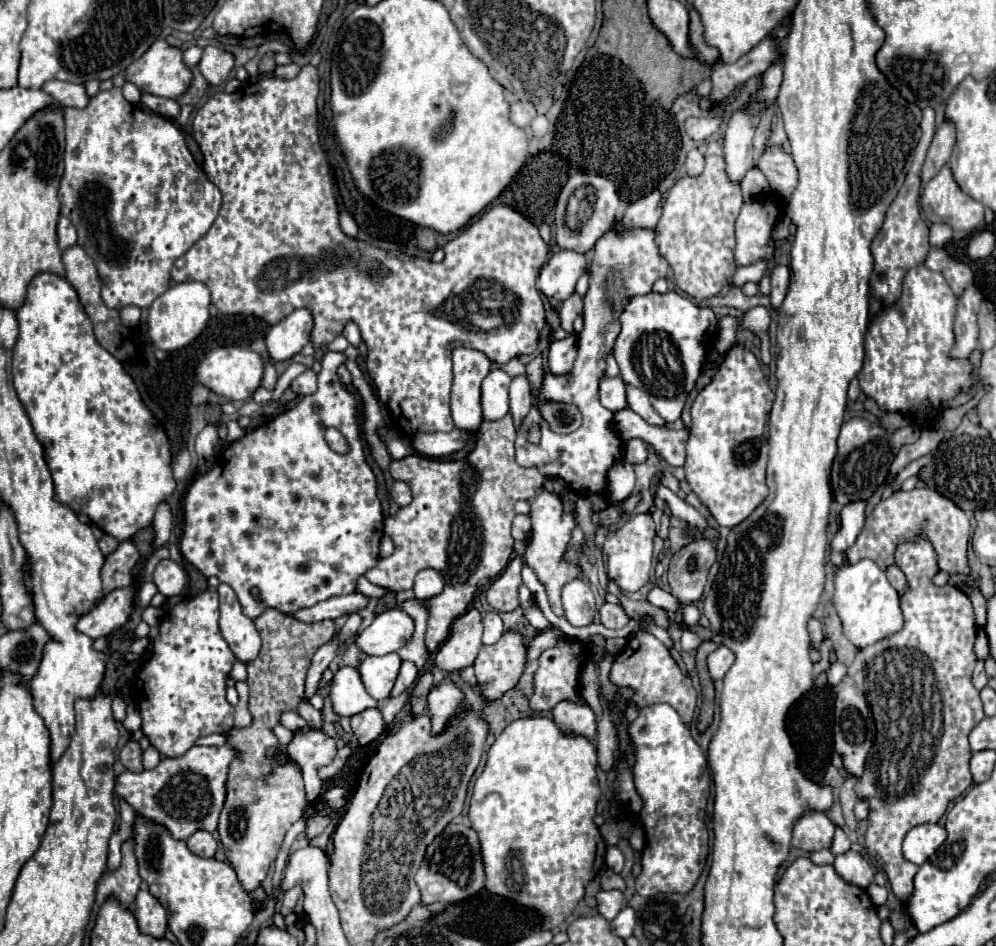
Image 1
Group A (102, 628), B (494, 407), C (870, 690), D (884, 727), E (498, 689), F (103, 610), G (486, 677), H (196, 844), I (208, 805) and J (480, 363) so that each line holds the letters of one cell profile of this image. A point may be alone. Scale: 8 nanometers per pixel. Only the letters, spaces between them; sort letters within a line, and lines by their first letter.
A F
B
C D
E G
H
I
J

